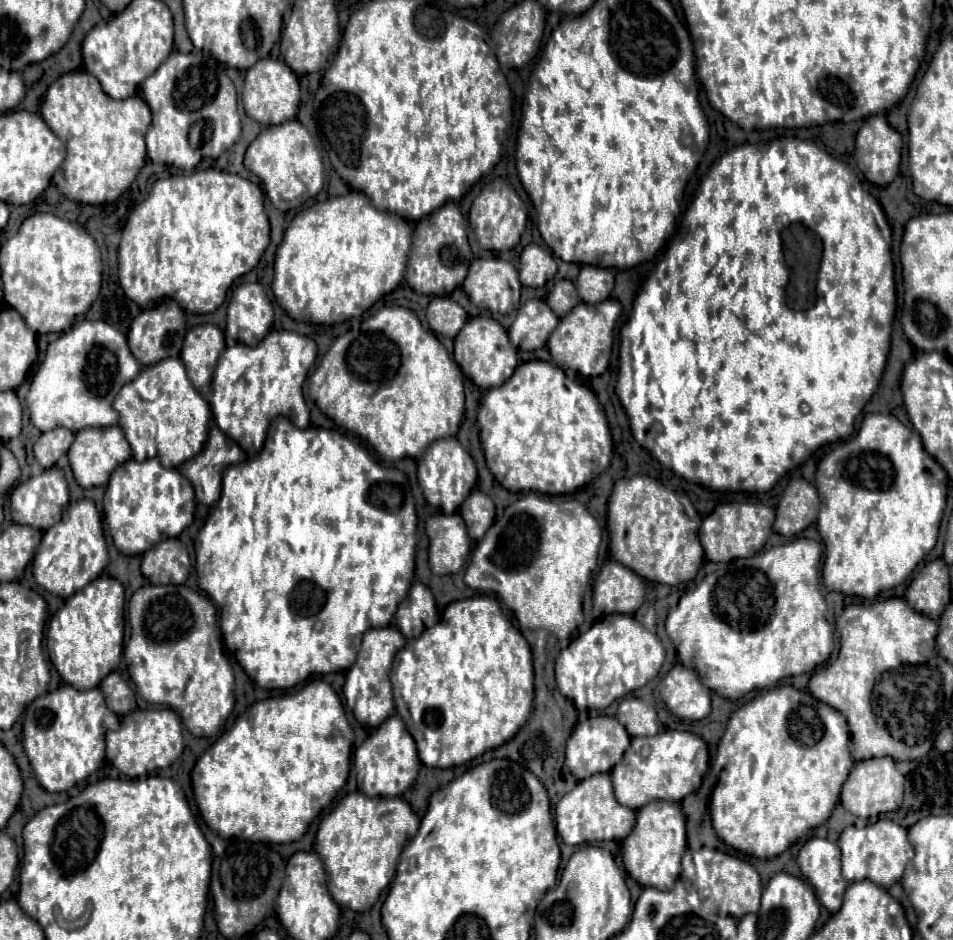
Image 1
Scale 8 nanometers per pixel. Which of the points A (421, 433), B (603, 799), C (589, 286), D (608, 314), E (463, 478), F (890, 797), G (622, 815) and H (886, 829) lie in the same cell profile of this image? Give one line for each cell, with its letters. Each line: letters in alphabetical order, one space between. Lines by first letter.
A
B G
C
D
E
F
H

